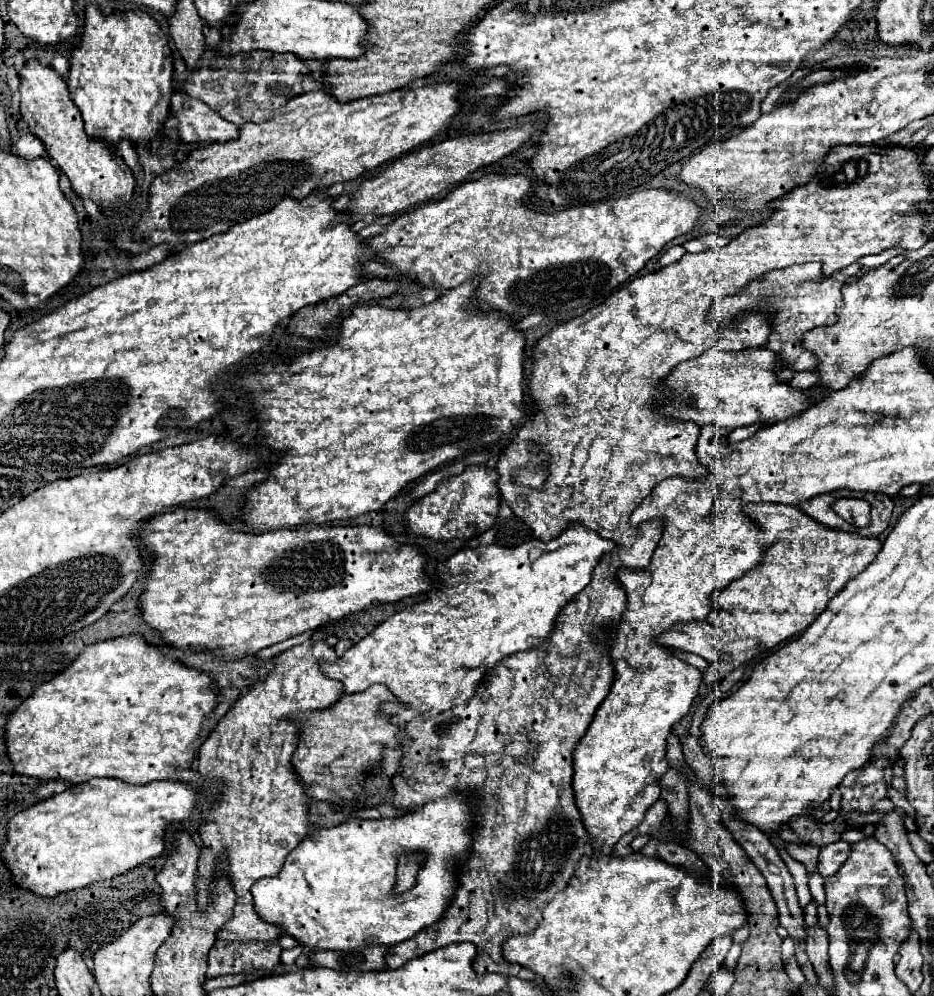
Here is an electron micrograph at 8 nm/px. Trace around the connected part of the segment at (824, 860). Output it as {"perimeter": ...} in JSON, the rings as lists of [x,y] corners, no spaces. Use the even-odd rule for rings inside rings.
{"perimeter":[[[835,841],[825,845],[819,853],[819,873],[823,875],[823,879],[833,875],[833,871],[837,871],[841,863],[845,863],[847,855],[849,855],[849,843],[845,841]]]}

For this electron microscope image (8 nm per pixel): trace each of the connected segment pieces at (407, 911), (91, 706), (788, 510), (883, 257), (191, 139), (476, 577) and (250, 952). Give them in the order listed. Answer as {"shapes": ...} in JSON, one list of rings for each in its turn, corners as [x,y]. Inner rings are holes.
{"shapes":[[[[457,793],[395,819],[347,819],[335,827],[317,829],[285,857],[279,875],[263,877],[253,883],[251,893],[255,911],[263,921],[281,927],[287,935],[313,951],[351,951],[365,945],[387,947],[401,943],[419,933],[423,927],[433,925],[443,915],[445,905],[449,905],[453,887],[457,887],[457,865],[453,859],[463,859],[469,853],[473,819],[475,813],[471,801]],[[409,853],[425,853],[425,860],[418,871],[416,885],[405,893],[395,894],[397,857]]],[[[123,635],[123,637],[115,637],[115,639],[107,639],[107,641],[89,645],[85,651],[81,651],[77,655],[77,659],[67,669],[63,669],[51,681],[41,683],[13,713],[9,713],[3,739],[7,745],[9,761],[13,763],[13,771],[19,775],[27,775],[27,777],[43,779],[43,781],[49,781],[49,779],[65,781],[71,785],[87,783],[93,777],[117,777],[125,783],[147,785],[151,781],[171,779],[177,769],[189,769],[193,765],[195,755],[197,755],[201,725],[207,719],[207,715],[213,711],[215,705],[217,705],[217,695],[215,695],[215,689],[211,687],[211,679],[207,675],[203,675],[201,671],[193,671],[181,663],[173,663],[173,661],[165,659],[165,655],[161,655],[157,647],[147,645],[141,635]]],[[[757,503],[741,509],[765,535],[765,557],[763,561],[745,573],[741,579],[729,583],[713,601],[713,611],[705,621],[687,621],[675,623],[669,631],[657,637],[657,643],[671,649],[681,649],[687,653],[695,653],[705,657],[711,663],[711,653],[721,663],[743,663],[759,655],[759,649],[773,649],[781,641],[805,631],[819,613],[825,611],[831,597],[835,597],[843,583],[851,581],[861,573],[881,551],[881,543],[877,537],[859,537],[841,531],[829,531],[819,523],[813,523],[801,509],[795,505],[779,505],[779,503]]],[[[891,247],[891,249],[885,249],[885,251],[881,251],[881,253],[861,257],[857,263],[859,263],[859,265],[863,265],[863,267],[879,267],[879,265],[883,265],[885,261],[893,259],[895,255],[903,255],[903,253],[905,253],[905,251],[903,251],[903,249],[899,249],[899,247]]],[[[187,97],[181,111],[169,109],[169,115],[177,119],[177,133],[185,143],[221,143],[239,135],[239,127],[225,123],[205,103]]],[[[569,525],[557,539],[549,543],[531,539],[519,547],[481,545],[477,549],[461,549],[445,563],[438,564],[437,578],[441,582],[435,585],[437,587],[430,591],[426,600],[379,623],[367,637],[347,649],[335,663],[321,663],[323,671],[331,679],[341,681],[343,693],[365,691],[373,683],[387,685],[397,701],[407,705],[379,707],[381,715],[387,715],[395,725],[405,725],[415,717],[437,715],[457,703],[469,701],[475,695],[475,689],[481,683],[485,671],[497,663],[497,659],[543,643],[545,635],[553,631],[553,623],[561,607],[589,583],[597,559],[611,549],[613,543],[601,539],[595,531],[589,531],[581,525]]],[[[217,939],[207,959],[207,979],[239,973],[271,973],[279,963],[281,947],[275,941],[233,943]]]]}

